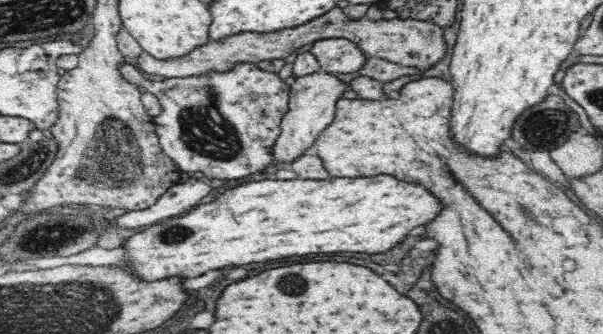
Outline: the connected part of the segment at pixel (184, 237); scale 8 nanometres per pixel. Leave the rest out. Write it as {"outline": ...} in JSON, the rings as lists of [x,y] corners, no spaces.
{"outline":[[[390,175],[376,177],[332,177],[326,181],[312,179],[290,179],[246,182],[229,188],[208,205],[192,208],[188,215],[166,219],[157,225],[149,226],[128,238],[121,246],[124,248],[125,261],[120,265],[140,275],[144,281],[158,281],[172,275],[198,277],[206,271],[228,267],[228,265],[246,265],[246,263],[264,263],[274,259],[288,259],[298,255],[312,253],[384,253],[390,247],[396,247],[408,231],[426,225],[438,217],[442,205],[428,189],[418,183],[404,183],[390,179]]]}

